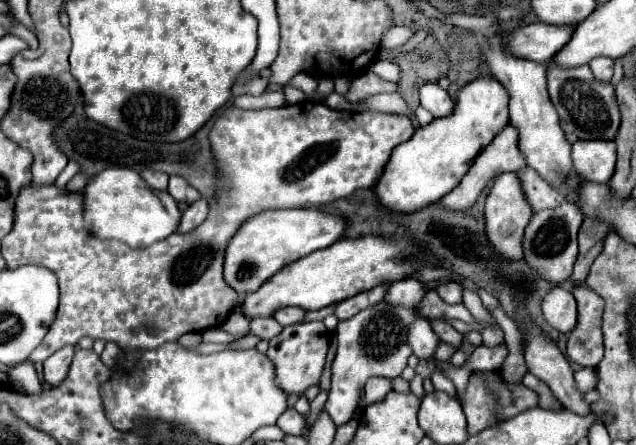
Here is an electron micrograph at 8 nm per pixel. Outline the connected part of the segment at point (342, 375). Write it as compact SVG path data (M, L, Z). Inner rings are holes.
M380 303L338 323L336 327L338 355L332 365L332 389L324 405L324 411L330 415L336 427L352 419L352 413L358 407L360 391L368 377L376 377L376 375L388 377L388 379L400 377L408 357L412 355L412 351L408 349L408 343L404 341L404 333L408 331L408 325L416 317L418 315L414 309Z

